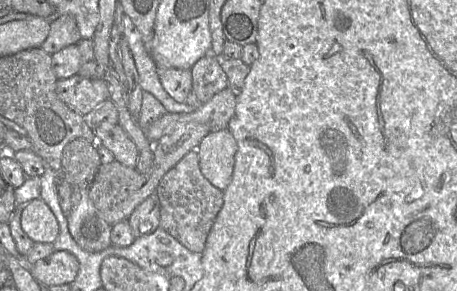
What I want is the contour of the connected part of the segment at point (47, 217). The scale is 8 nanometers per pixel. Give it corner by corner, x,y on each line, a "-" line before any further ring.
40,198
22,208
21,227
35,243
53,244
59,232
58,222
49,206

